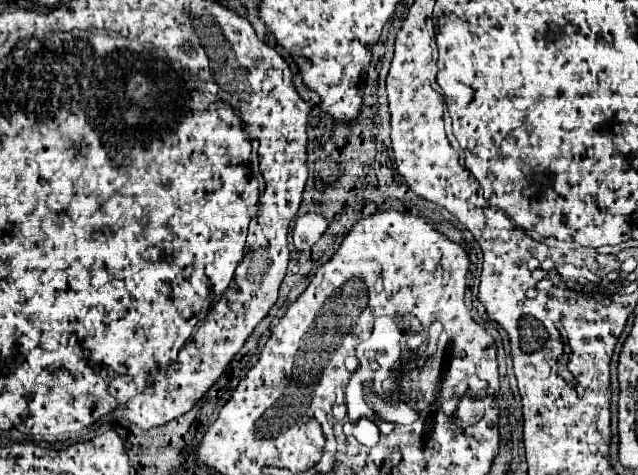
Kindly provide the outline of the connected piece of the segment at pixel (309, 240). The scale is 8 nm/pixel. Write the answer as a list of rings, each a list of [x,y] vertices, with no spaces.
[[[305,213],[299,215],[293,227],[293,243],[299,251],[307,251],[311,249],[319,237],[325,233],[325,229],[329,227],[327,219],[323,215],[315,215],[315,213]]]

